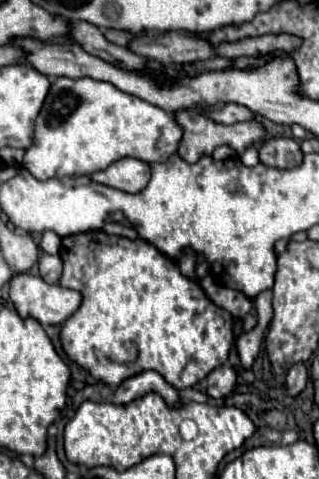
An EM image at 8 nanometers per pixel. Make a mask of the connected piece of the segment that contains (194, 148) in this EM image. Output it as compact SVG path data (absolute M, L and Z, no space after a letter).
M191 109L179 111L179 113L175 113L175 117L177 117L177 123L183 127L183 141L181 141L177 153L187 163L197 163L203 155L211 155L213 149L219 147L219 145L227 145L237 155L241 155L247 147L263 141L263 137L265 137L265 129L263 129L263 125L257 119L241 121L241 123L233 123L233 125L221 125L221 123L215 123L215 121L199 115L197 111L191 111Z

